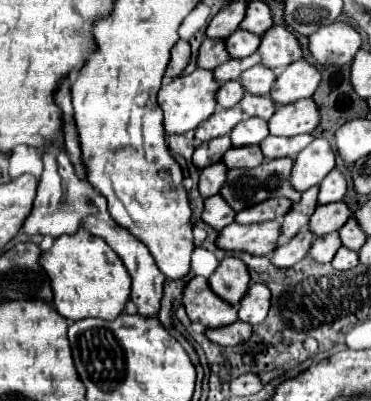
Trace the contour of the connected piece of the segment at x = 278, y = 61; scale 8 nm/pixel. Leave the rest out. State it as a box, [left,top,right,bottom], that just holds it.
[258,25,303,69]

